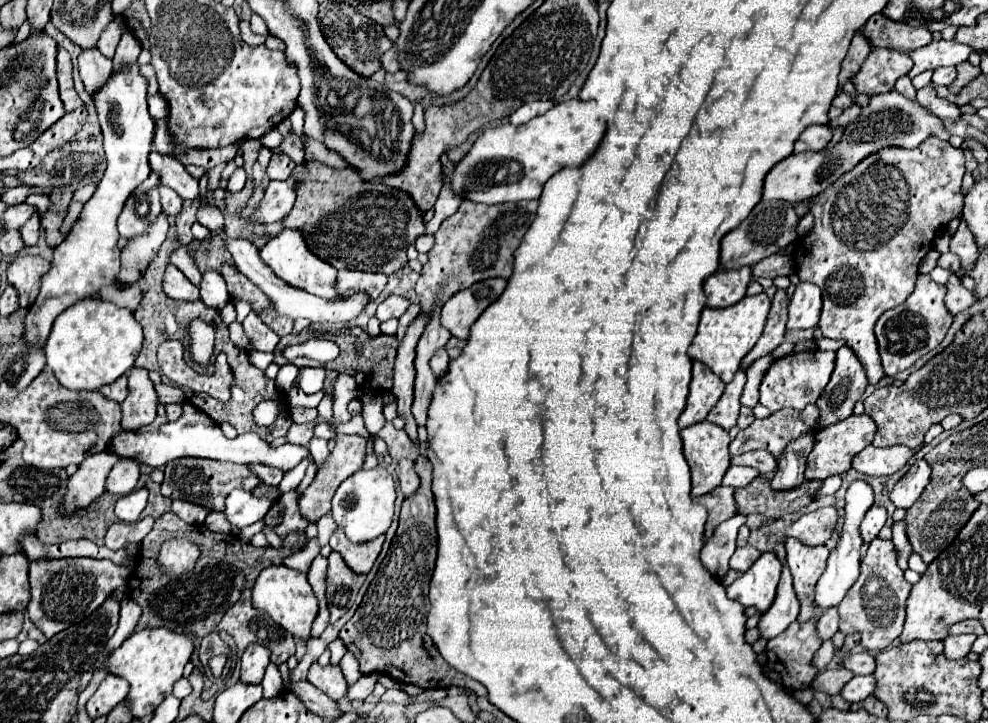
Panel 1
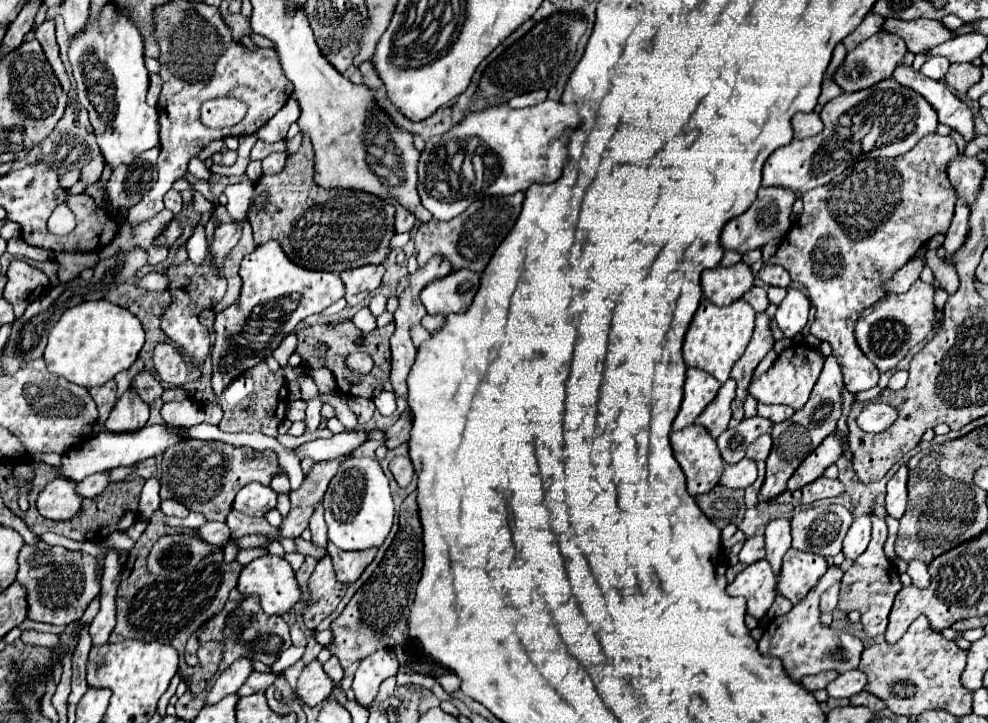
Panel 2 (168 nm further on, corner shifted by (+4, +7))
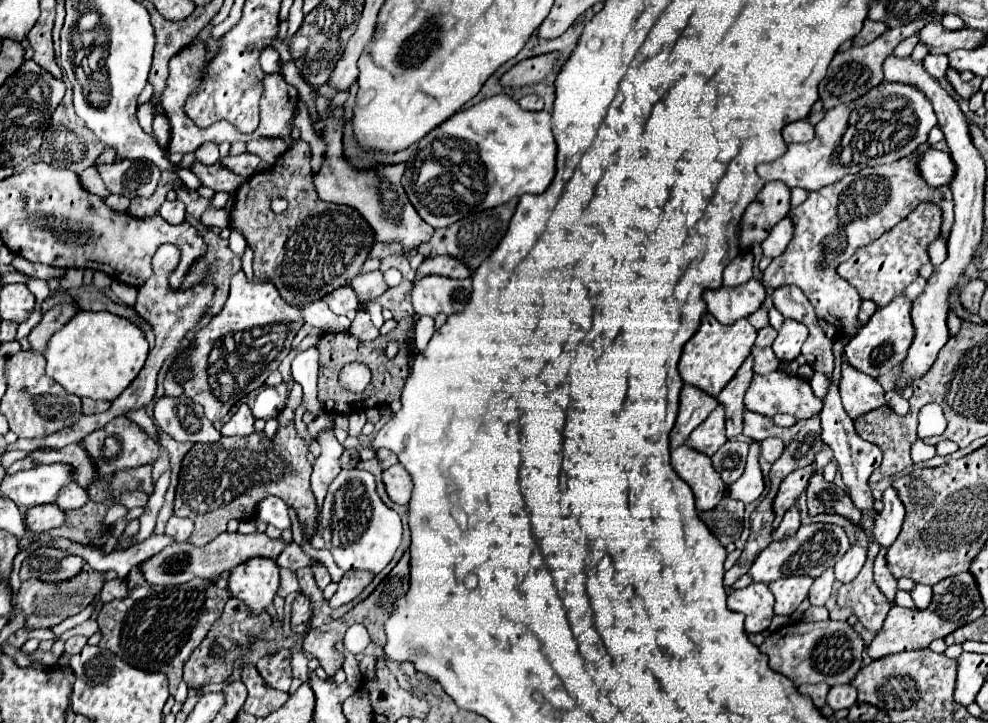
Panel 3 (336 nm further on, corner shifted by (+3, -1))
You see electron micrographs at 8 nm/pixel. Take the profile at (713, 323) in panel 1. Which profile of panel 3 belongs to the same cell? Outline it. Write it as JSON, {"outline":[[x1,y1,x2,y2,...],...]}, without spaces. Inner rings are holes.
{"outline":[[710,312,702,316,702,324,698,332,686,342,682,350,682,358,678,364,680,376,686,384,692,384,712,396,718,396,720,390,734,378,746,356,750,354,750,348,756,340,756,328,746,320,736,320,736,324,724,326,720,324]]}

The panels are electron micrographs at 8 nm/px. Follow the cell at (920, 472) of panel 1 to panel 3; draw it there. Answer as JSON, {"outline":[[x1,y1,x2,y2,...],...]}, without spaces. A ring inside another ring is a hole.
{"outline":[[892,486,886,488,882,502,884,502,884,510,876,516,874,536,880,546,888,548,898,538,906,512,904,512,904,506,900,504,900,498,896,498,896,488,892,488]]}

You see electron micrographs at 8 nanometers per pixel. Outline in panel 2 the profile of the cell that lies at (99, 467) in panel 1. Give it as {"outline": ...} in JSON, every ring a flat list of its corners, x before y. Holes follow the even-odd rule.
{"outline":[[55,478,37,496,37,510,49,520,69,520,81,508,81,496,75,496,75,484]]}

